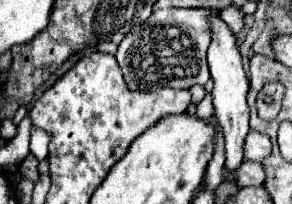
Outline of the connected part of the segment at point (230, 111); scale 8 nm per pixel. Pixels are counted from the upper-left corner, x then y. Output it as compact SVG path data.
M217 16L213 18L213 42L207 50L207 60L211 68L211 78L215 82L213 86L213 106L215 106L215 118L219 120L223 128L223 138L225 138L225 170L235 172L243 164L243 144L245 136L249 132L249 106L247 106L247 90L249 82L243 72L241 64L241 54L235 44L235 36L231 34L229 26Z

